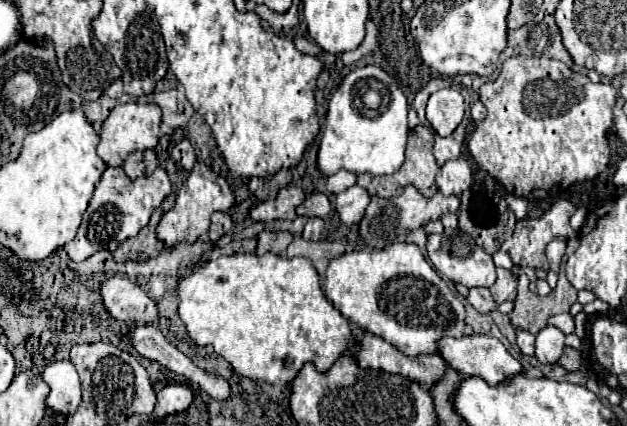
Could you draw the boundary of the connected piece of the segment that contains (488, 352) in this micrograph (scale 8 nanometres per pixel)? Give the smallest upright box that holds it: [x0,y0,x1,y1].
[438,335,524,385]

